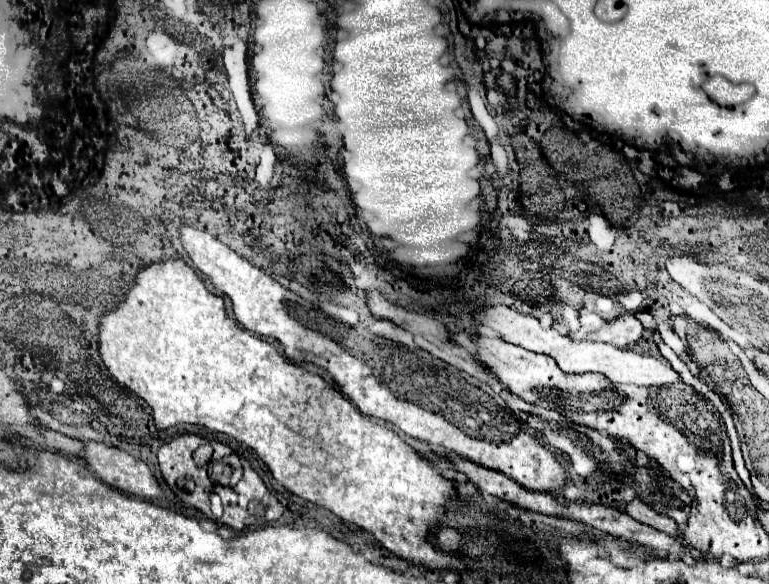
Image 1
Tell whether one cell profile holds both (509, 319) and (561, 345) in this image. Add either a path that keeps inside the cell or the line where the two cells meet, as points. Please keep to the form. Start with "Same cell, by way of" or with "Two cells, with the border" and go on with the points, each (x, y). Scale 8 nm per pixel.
Same cell, by way of (535, 328)

